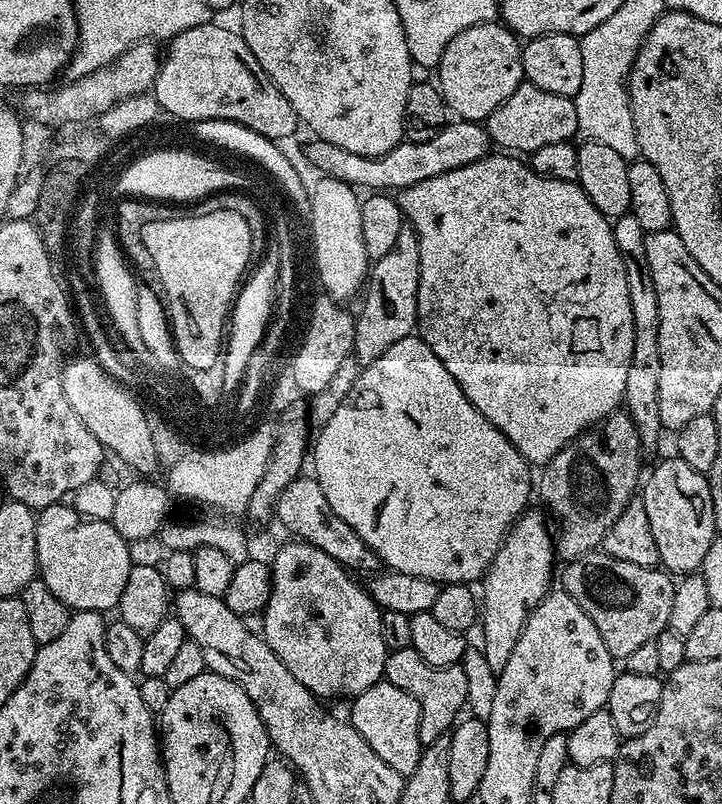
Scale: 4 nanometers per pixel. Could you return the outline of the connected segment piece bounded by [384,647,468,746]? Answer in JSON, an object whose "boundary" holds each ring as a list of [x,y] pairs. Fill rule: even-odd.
{"boundary":[[[413,648],[389,651],[384,663],[384,680],[389,684],[404,688],[418,702],[420,707],[420,743],[427,746],[433,744],[439,736],[447,736],[454,725],[461,719],[468,699],[468,679],[460,664],[454,666],[430,666],[422,654]]]}

